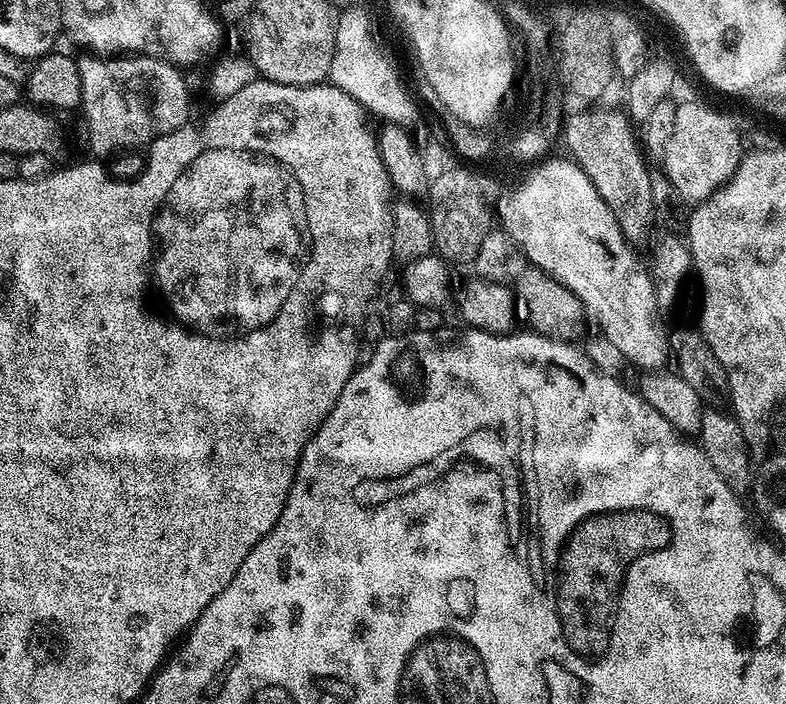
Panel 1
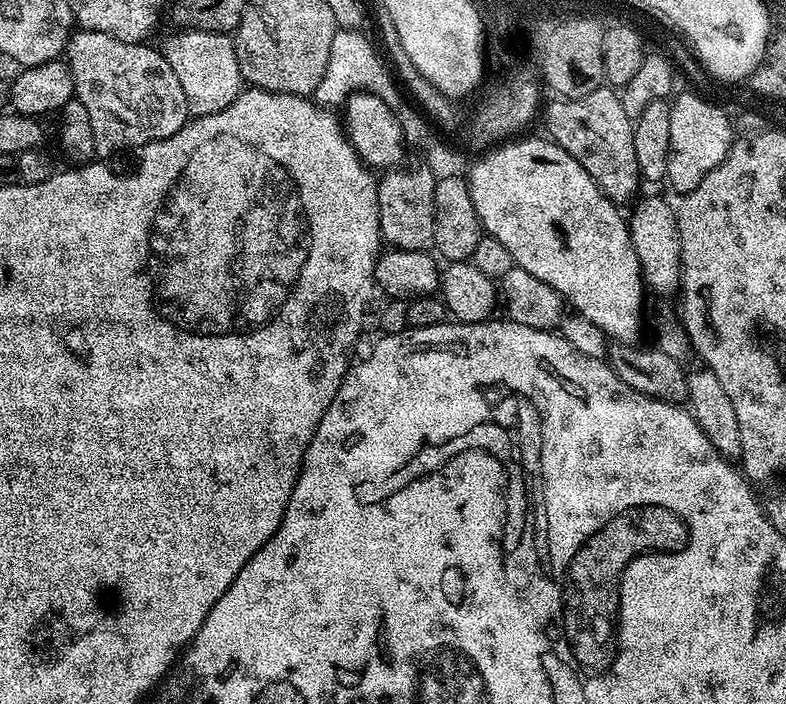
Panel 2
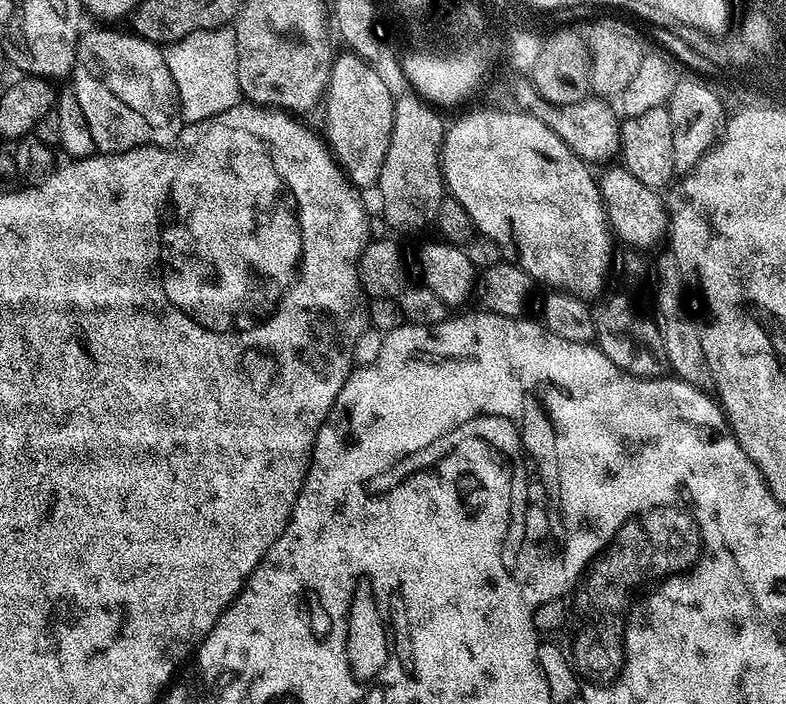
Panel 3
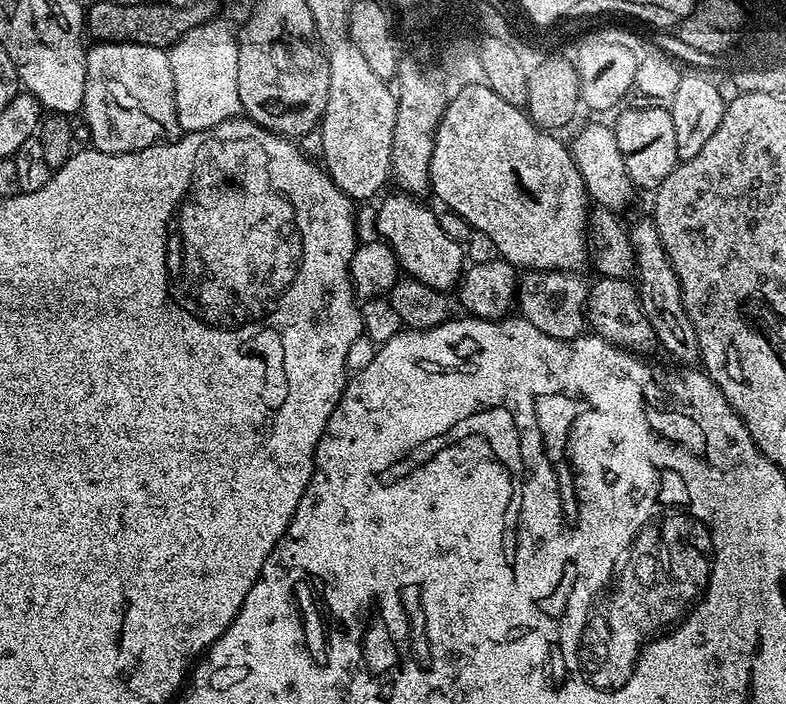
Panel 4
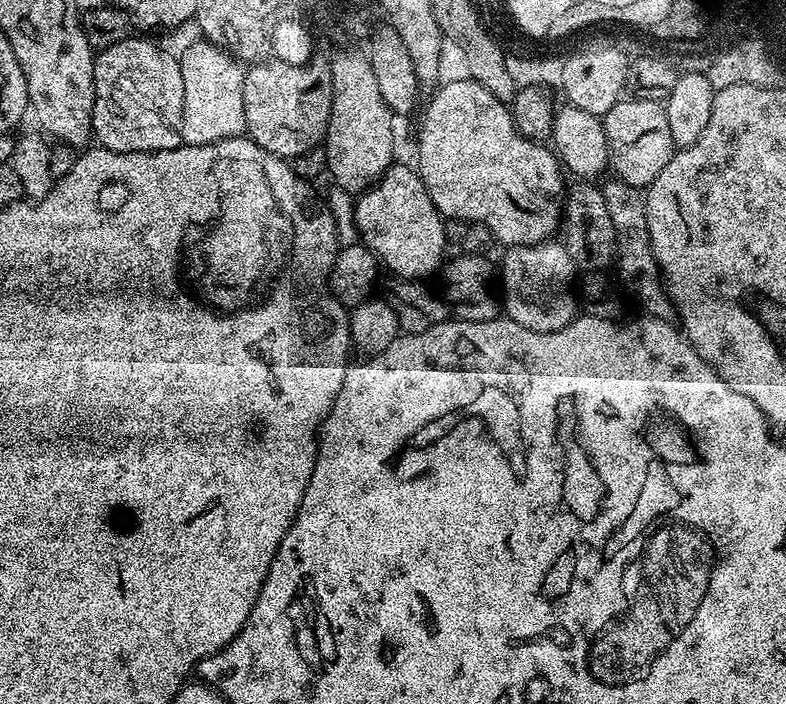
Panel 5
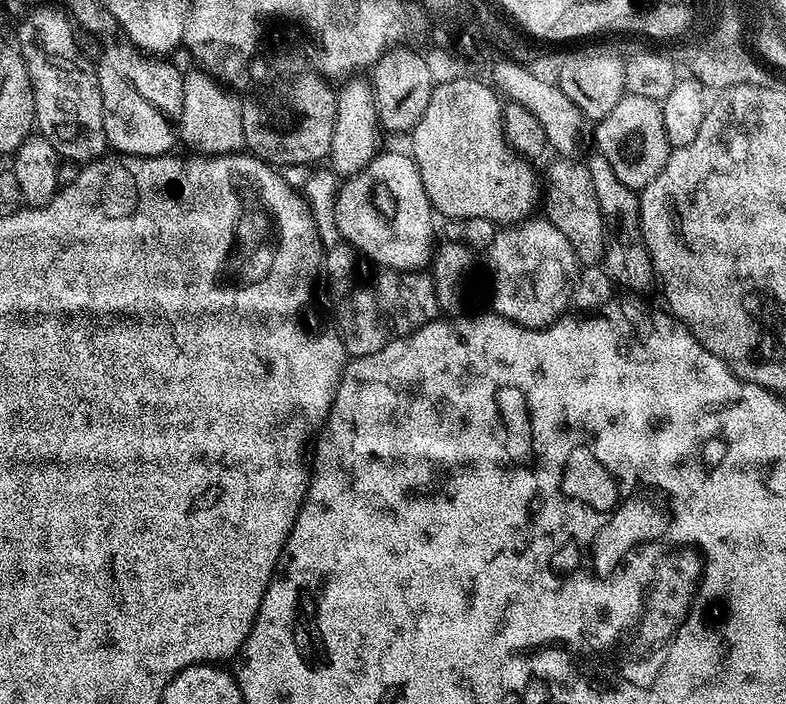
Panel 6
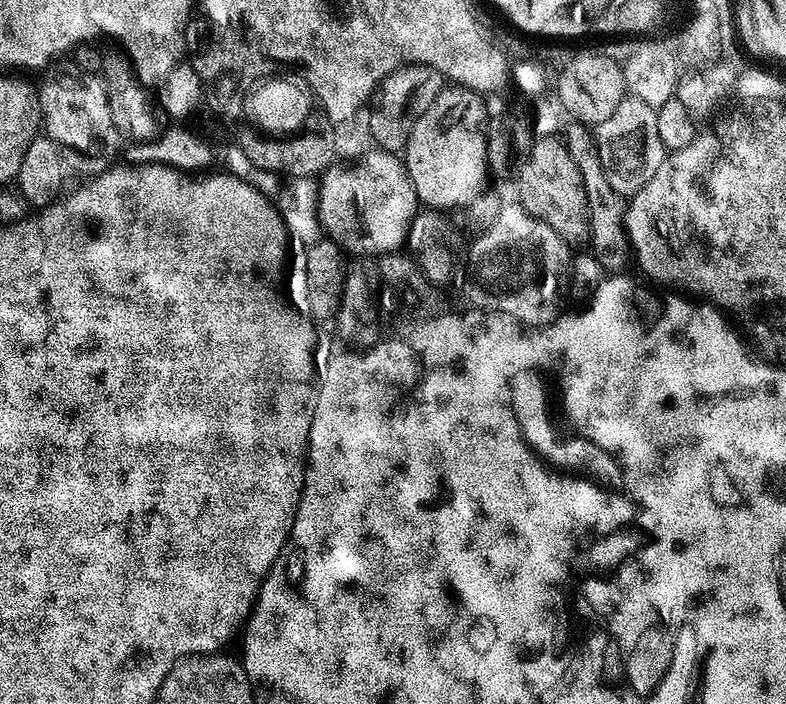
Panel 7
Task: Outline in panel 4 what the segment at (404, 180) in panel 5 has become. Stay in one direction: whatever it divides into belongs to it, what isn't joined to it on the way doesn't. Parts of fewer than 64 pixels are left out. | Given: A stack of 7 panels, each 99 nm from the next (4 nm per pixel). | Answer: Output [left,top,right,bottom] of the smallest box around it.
[376,194,466,290]

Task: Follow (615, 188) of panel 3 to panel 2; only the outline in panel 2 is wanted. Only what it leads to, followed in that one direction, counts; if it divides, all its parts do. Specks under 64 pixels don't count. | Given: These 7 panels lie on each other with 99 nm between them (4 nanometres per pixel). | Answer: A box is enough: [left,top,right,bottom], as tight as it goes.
[627,196,680,298]

